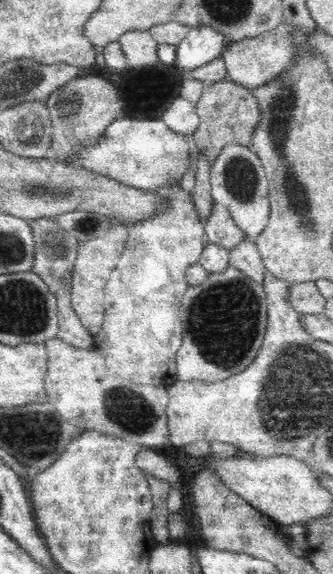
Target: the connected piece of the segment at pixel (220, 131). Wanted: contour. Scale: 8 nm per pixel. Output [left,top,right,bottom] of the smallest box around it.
[192,80,260,167]

